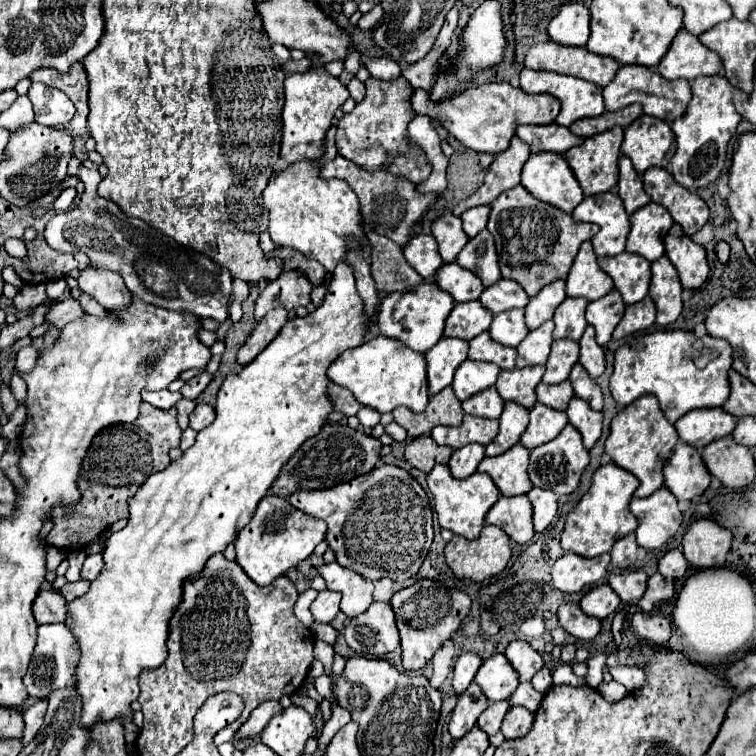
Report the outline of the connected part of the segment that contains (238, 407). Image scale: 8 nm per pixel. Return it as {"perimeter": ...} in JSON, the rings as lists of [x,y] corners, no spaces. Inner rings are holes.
{"perimeter":[[[343,261],[337,265],[337,269],[333,271],[331,275],[331,281],[329,281],[329,289],[327,289],[327,295],[325,295],[325,301],[309,315],[305,317],[293,317],[289,319],[289,323],[285,323],[285,327],[279,331],[279,335],[261,351],[259,357],[253,359],[253,363],[245,365],[239,373],[231,373],[225,377],[219,393],[217,393],[217,403],[215,403],[215,421],[201,429],[197,433],[197,441],[193,447],[189,447],[181,459],[175,459],[167,469],[159,471],[159,473],[153,473],[143,485],[141,489],[135,493],[135,497],[131,499],[129,503],[129,523],[125,529],[117,531],[117,533],[111,533],[109,539],[107,539],[107,545],[105,545],[105,551],[103,551],[103,559],[105,559],[105,567],[103,571],[99,573],[99,577],[95,581],[91,581],[91,589],[81,595],[79,599],[73,599],[69,605],[67,605],[67,619],[65,619],[65,625],[71,629],[71,633],[77,637],[79,641],[79,649],[81,649],[81,659],[79,659],[79,665],[77,665],[77,671],[75,671],[75,681],[77,681],[77,693],[83,697],[83,725],[85,727],[91,727],[97,719],[113,719],[113,717],[123,717],[123,725],[125,725],[125,739],[137,739],[137,733],[139,729],[133,725],[131,717],[131,703],[136,701],[139,697],[139,673],[143,669],[155,669],[159,667],[165,657],[167,657],[167,649],[165,649],[165,639],[167,639],[167,629],[169,629],[169,617],[171,613],[175,611],[175,607],[179,605],[181,601],[181,593],[183,593],[183,581],[189,577],[189,575],[197,575],[203,567],[205,567],[205,561],[213,555],[213,553],[221,553],[225,549],[227,543],[233,543],[235,537],[237,537],[237,523],[249,523],[253,519],[253,513],[259,505],[259,501],[267,495],[267,491],[271,489],[271,483],[275,483],[275,479],[279,477],[279,471],[283,469],[283,463],[287,463],[287,459],[291,459],[291,455],[295,455],[295,451],[311,437],[315,437],[323,425],[329,421],[329,413],[335,413],[335,407],[331,407],[331,397],[327,395],[327,387],[329,387],[329,379],[327,379],[327,369],[329,365],[347,349],[351,347],[357,347],[361,343],[365,343],[365,337],[369,333],[369,329],[377,323],[377,311],[373,315],[367,315],[365,309],[363,309],[363,301],[357,293],[357,287],[355,287],[355,275],[353,275],[353,267]]]}

